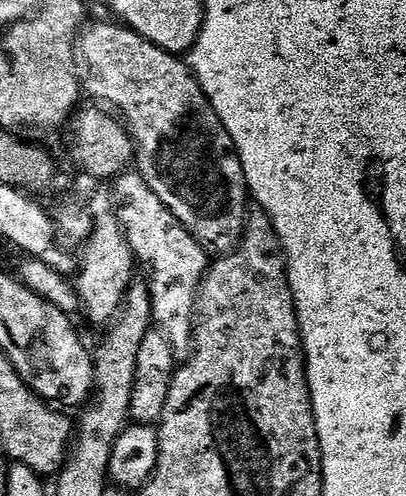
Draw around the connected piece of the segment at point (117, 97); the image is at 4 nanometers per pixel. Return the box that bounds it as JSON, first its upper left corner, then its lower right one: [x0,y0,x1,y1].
[76,23,252,254]

